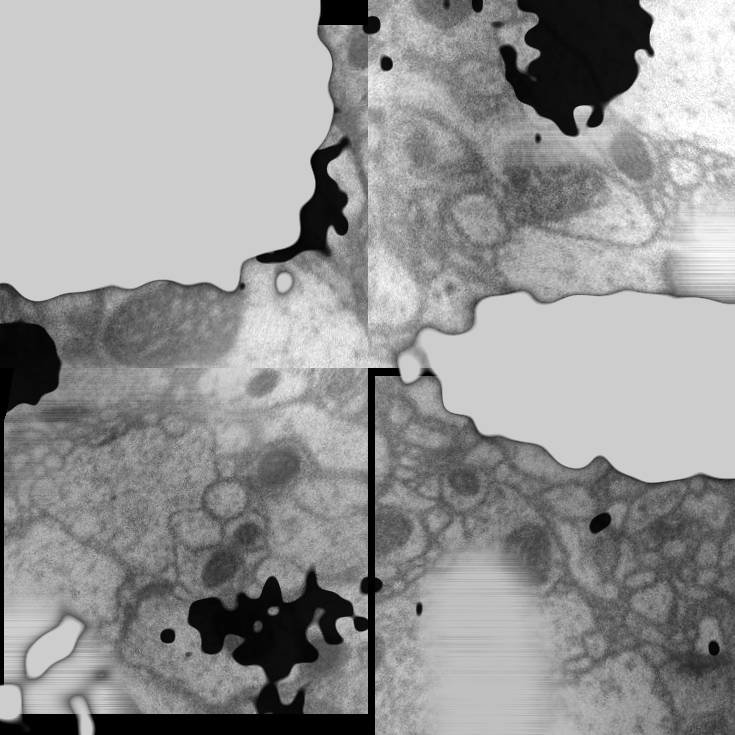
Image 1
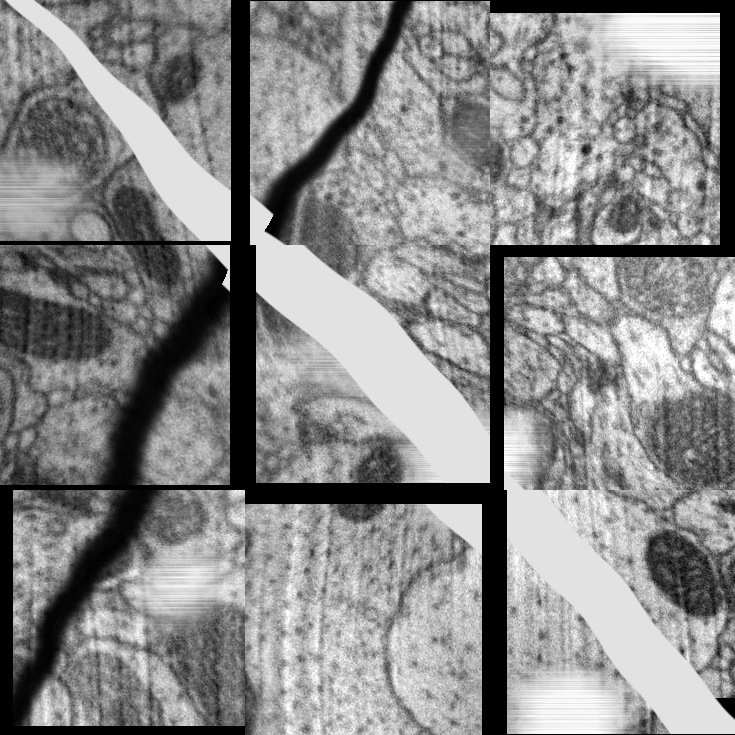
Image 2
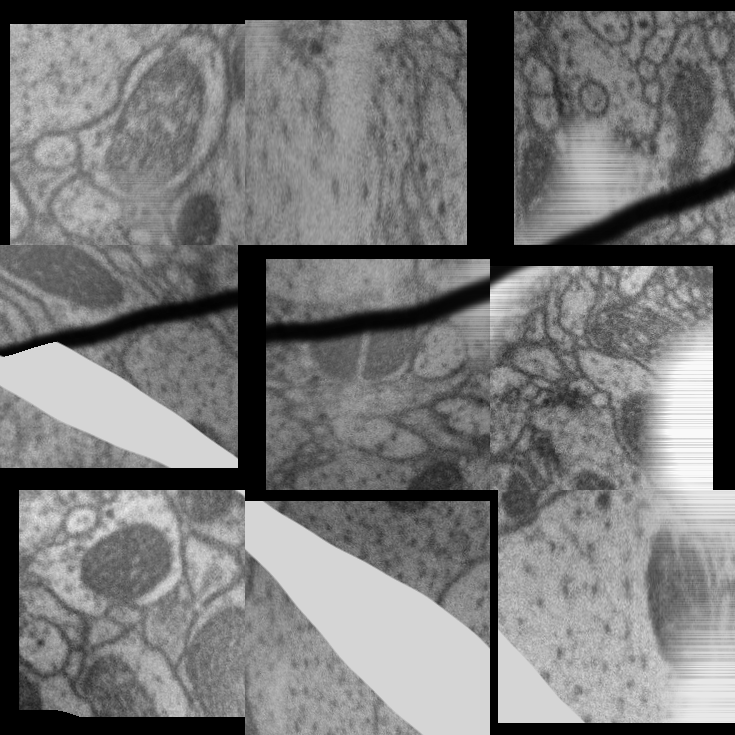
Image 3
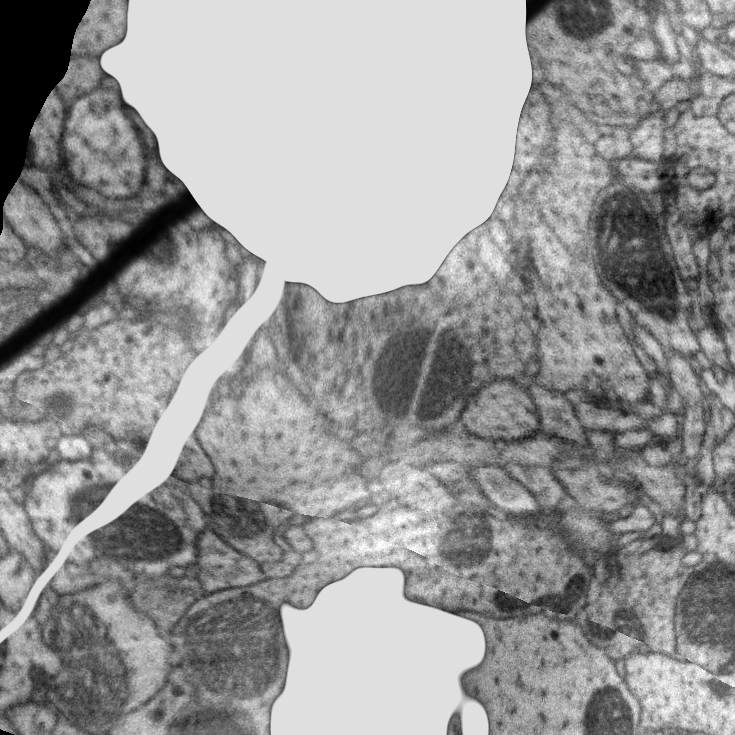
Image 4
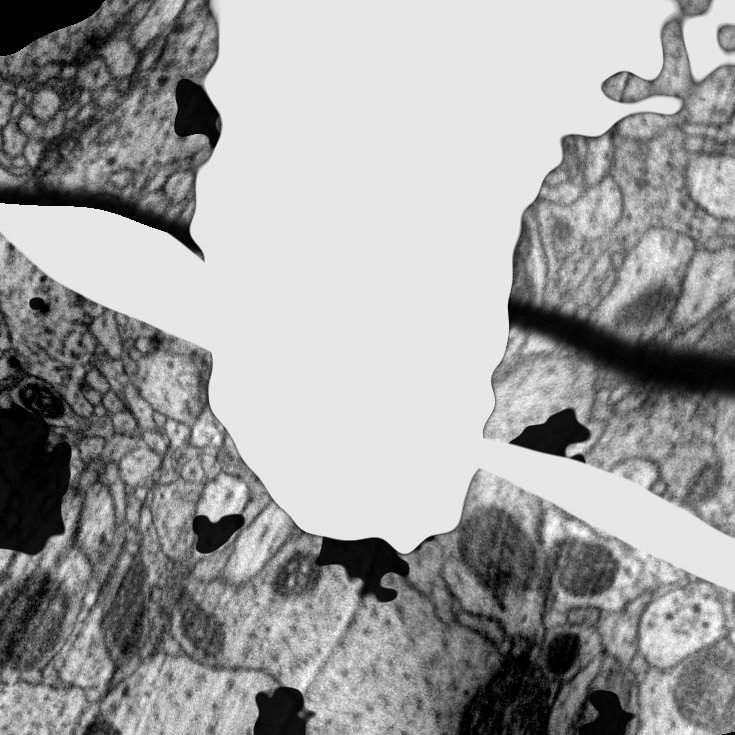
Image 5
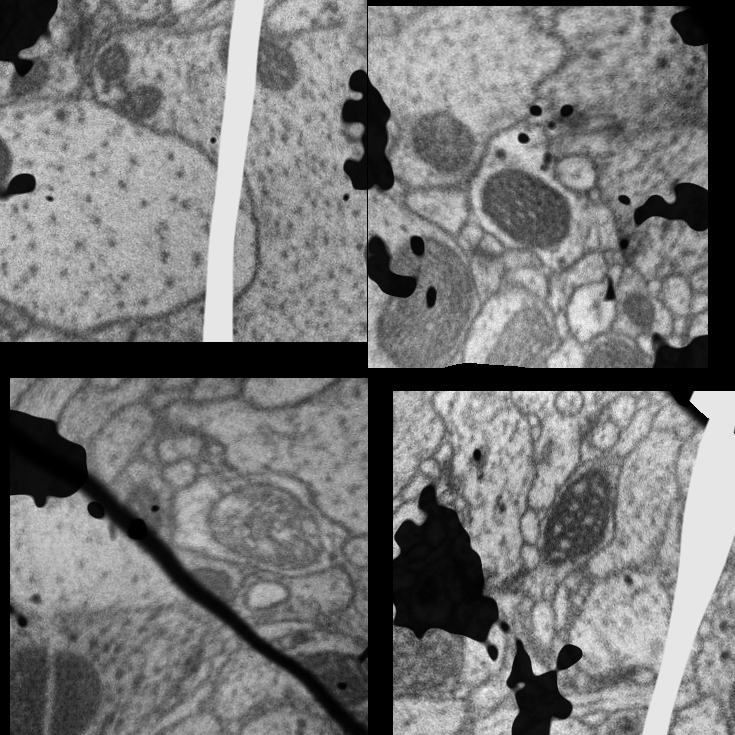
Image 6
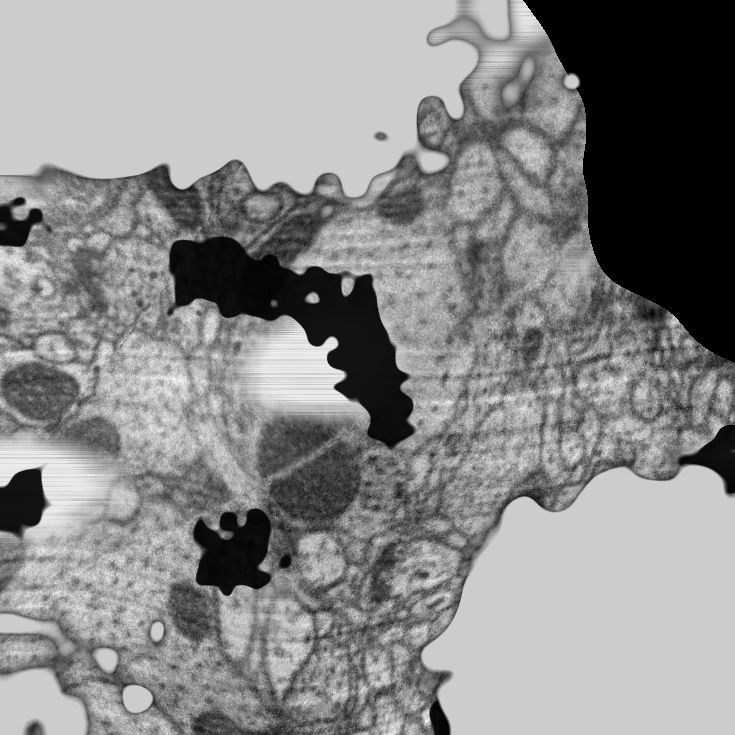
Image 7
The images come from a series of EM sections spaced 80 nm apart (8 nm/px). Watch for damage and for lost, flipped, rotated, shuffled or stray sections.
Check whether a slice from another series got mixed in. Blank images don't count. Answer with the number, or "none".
1

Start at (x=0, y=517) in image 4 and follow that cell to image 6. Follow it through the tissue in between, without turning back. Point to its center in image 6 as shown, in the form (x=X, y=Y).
(x=593, y=268)

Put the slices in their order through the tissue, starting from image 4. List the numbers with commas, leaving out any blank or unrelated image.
4, 3, 6, 2, 7, 5

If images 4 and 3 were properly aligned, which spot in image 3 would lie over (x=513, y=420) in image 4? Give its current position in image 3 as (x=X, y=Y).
(x=447, y=349)

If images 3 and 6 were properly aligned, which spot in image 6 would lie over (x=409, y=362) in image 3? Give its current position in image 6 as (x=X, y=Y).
(x=734, y=727)

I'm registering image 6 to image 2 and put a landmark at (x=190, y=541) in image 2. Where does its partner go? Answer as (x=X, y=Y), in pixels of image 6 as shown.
(x=432, y=181)

